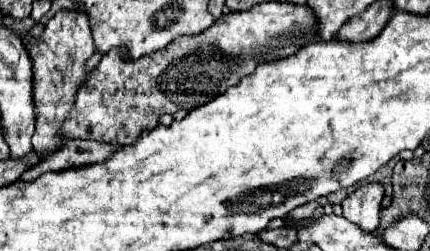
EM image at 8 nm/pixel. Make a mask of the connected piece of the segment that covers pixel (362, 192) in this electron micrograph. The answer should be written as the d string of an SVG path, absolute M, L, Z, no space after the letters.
M367 183L359 187L341 203L343 217L357 223L363 231L373 233L379 227L383 195L385 195L383 183Z

